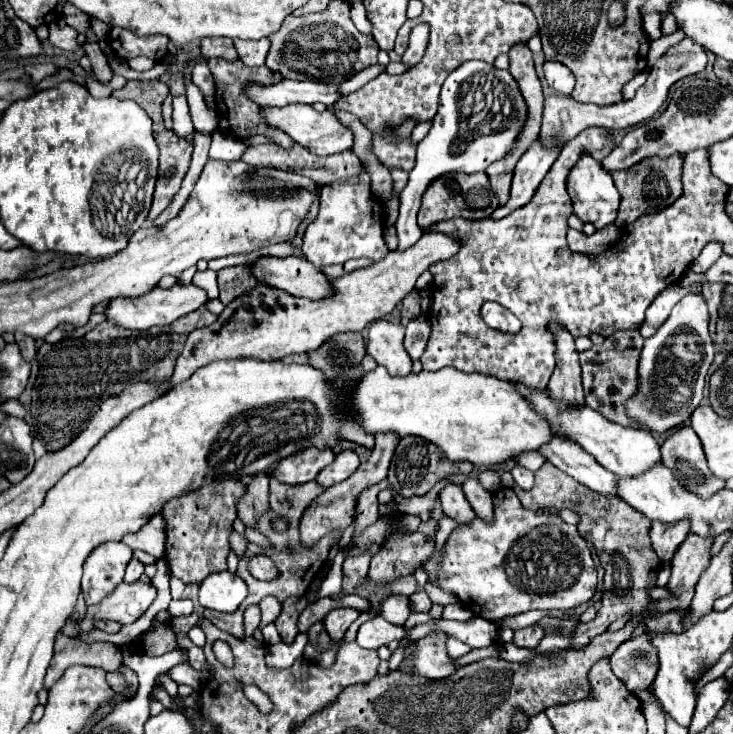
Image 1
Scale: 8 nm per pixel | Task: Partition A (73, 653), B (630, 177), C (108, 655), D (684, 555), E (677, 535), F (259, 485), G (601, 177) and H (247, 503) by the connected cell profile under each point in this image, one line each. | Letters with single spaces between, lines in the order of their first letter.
A C
B
D
E
F H
G

